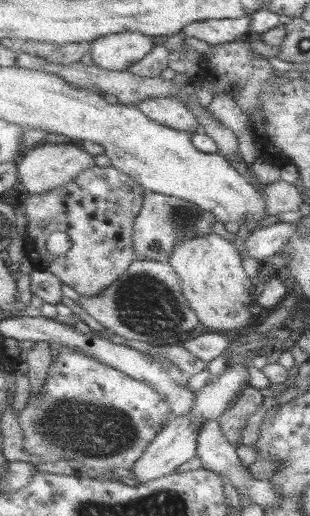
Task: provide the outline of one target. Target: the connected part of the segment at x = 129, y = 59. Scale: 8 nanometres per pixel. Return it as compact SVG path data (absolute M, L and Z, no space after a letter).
M140 32L106 34L87 45L92 63L104 70L124 71L153 48L150 36Z

